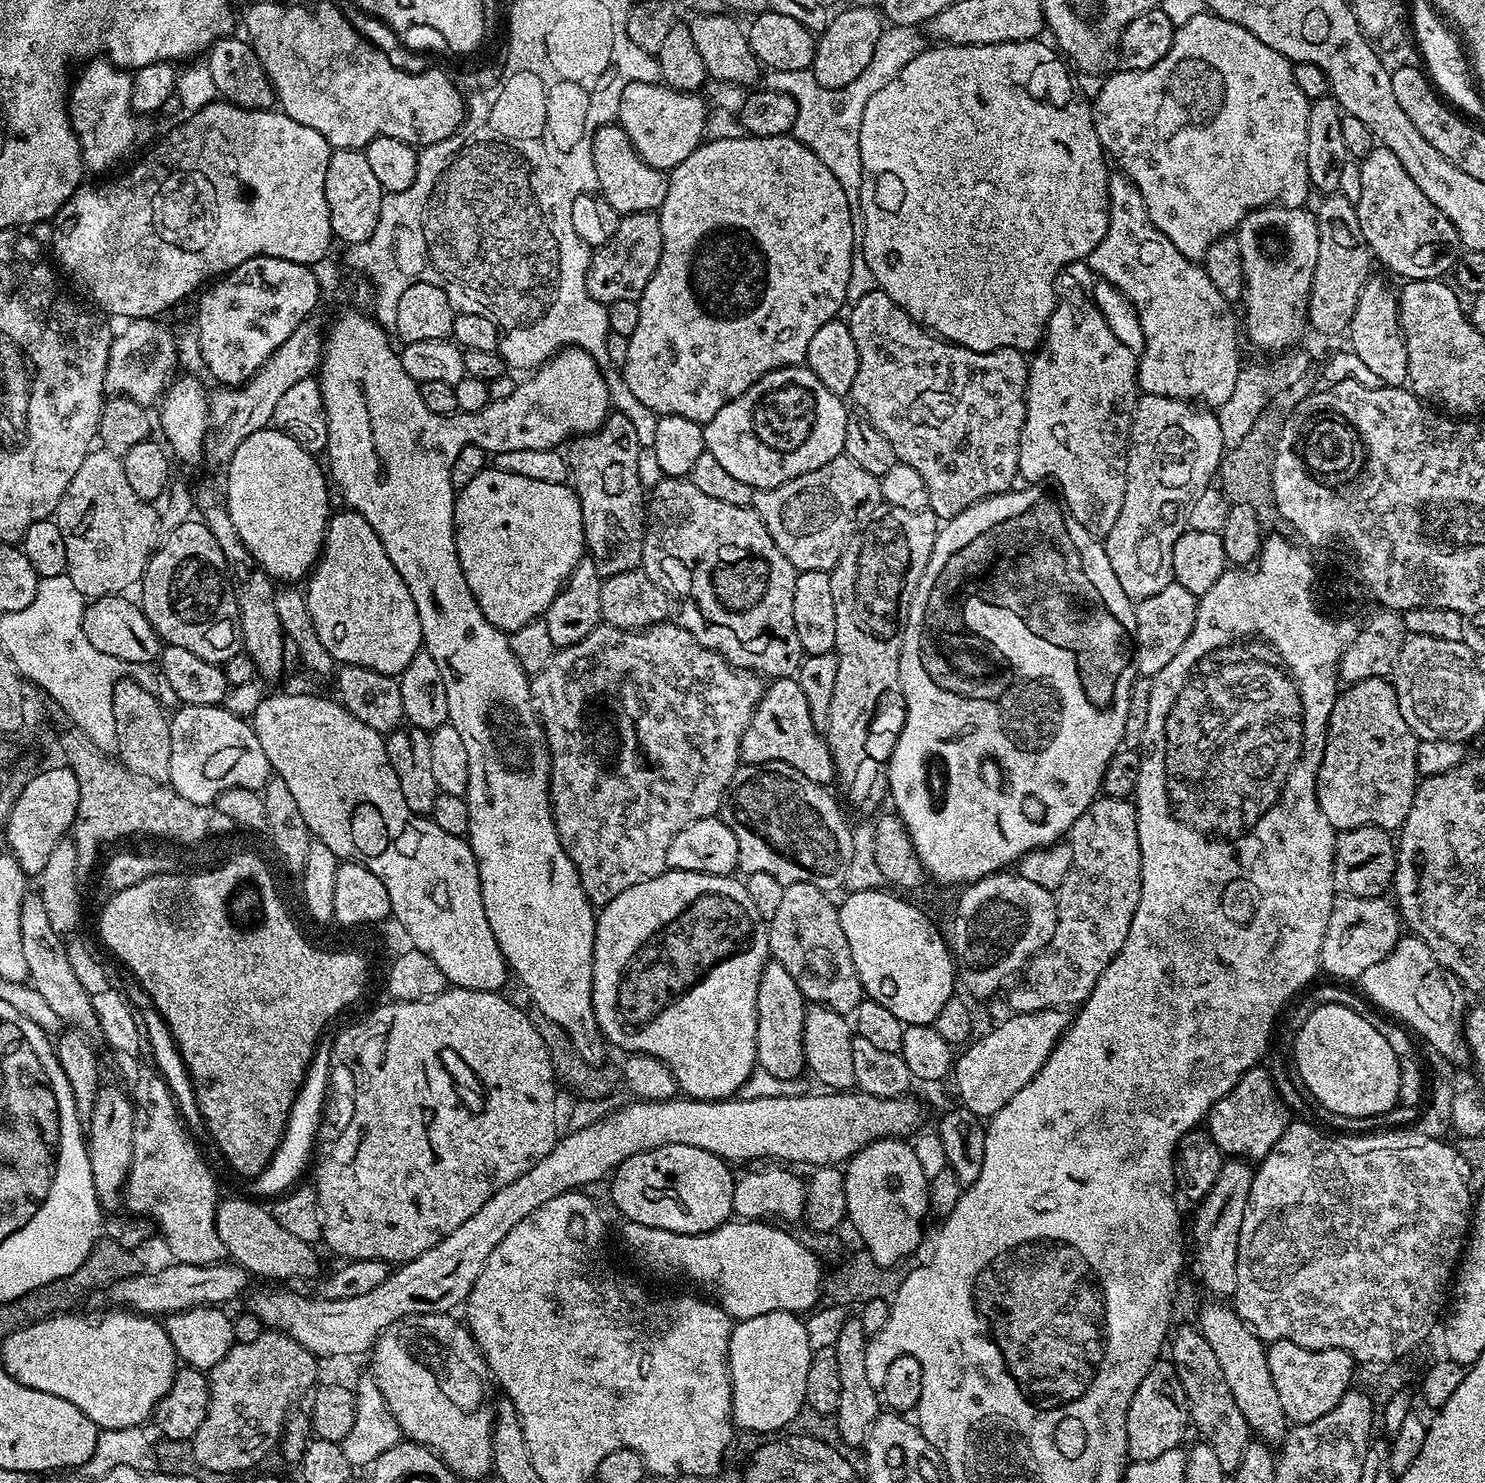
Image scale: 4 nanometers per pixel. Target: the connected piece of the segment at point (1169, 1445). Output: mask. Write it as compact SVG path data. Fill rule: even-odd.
M1160 1358L1150 1366L1146 1378L1138 1382L1134 1398L1126 1414L1126 1442L1128 1456L1133 1461L1158 1460L1167 1451L1181 1447L1184 1427L1189 1427L1188 1399L1182 1390L1178 1370L1171 1359Z

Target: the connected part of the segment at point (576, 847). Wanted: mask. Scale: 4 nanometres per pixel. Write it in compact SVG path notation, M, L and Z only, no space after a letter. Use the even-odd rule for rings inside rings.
M603 622L597 624L582 642L566 646L556 651L550 662L541 672L531 677L532 704L536 707L536 716L544 727L544 740L548 744L548 757L552 759L552 773L548 775L548 795L552 802L552 817L562 846L574 862L582 890L593 906L609 904L622 890L638 886L650 878L658 878L668 868L666 850L678 834L690 822L698 822L707 816L716 816L724 793L732 783L732 776L740 767L740 743L742 734L752 717L752 711L764 696L765 681L757 673L737 670L716 652L703 648L700 643L676 622L652 624L634 632L627 632Z

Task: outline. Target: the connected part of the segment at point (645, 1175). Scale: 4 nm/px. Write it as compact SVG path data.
M669 1146L666 1148L646 1148L639 1156L631 1156L614 1169L612 1180L612 1200L616 1208L628 1222L635 1222L647 1228L661 1228L678 1234L702 1234L726 1223L726 1214L732 1212L732 1190L734 1176L724 1172L726 1161L720 1156L709 1156L701 1148Z

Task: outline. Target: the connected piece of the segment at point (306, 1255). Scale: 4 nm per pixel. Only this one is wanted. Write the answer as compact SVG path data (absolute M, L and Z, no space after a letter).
M255 1199L219 1201L216 1210L217 1237L225 1244L227 1255L239 1264L245 1272L253 1277L265 1276L268 1282L288 1282L295 1276L312 1276L319 1270L316 1261L316 1248L311 1244L294 1238L294 1234L282 1230L278 1222L274 1222L271 1211L264 1208Z

